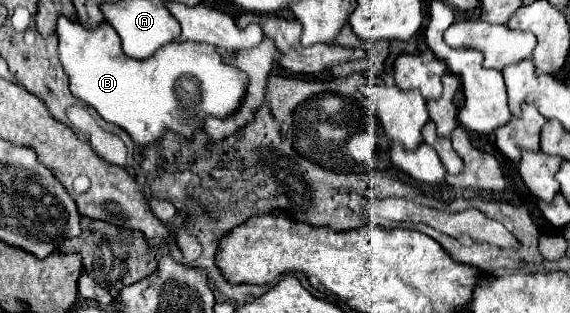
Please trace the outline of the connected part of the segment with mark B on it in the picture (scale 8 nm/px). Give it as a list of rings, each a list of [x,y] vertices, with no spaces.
[[[60,17],[56,33],[60,41],[60,61],[70,81],[70,93],[96,109],[104,121],[120,125],[124,131],[128,131],[138,147],[158,143],[166,133],[176,133],[180,139],[192,141],[194,133],[204,127],[208,117],[226,119],[234,115],[244,101],[244,91],[248,91],[248,79],[244,79],[244,73],[232,63],[226,63],[226,51],[216,51],[212,45],[174,41],[162,47],[150,59],[136,61],[124,55],[120,37],[108,23],[102,23],[96,29],[84,29],[80,23],[72,23],[68,17]]]

